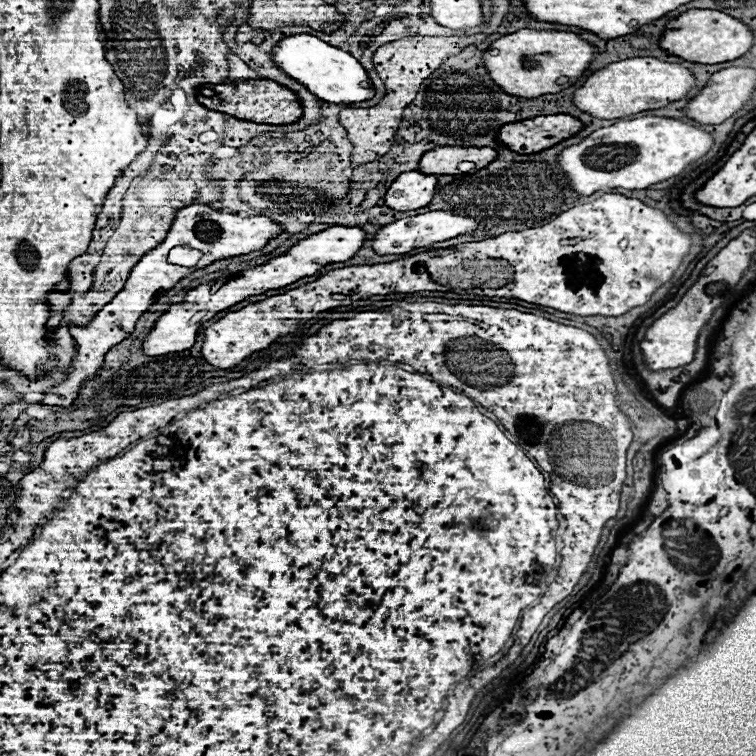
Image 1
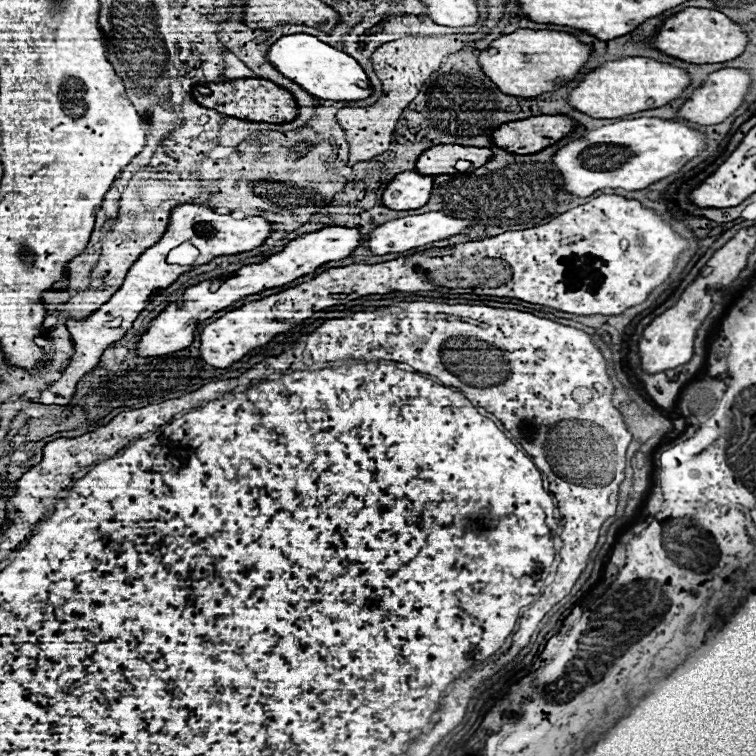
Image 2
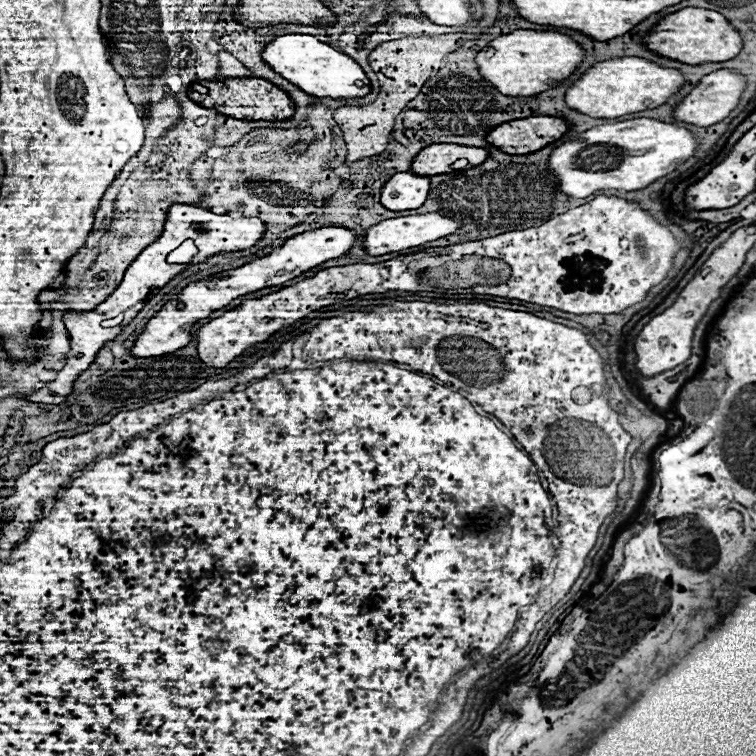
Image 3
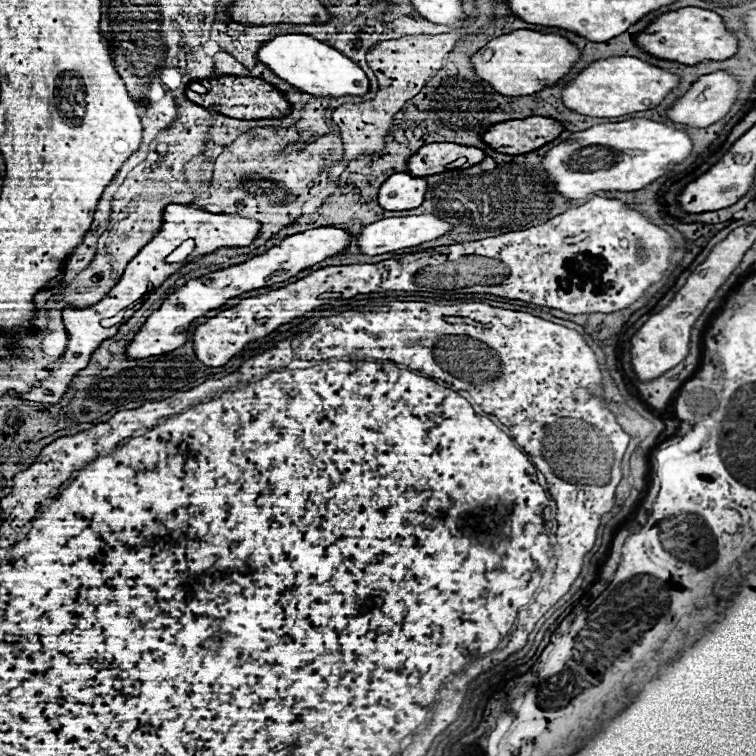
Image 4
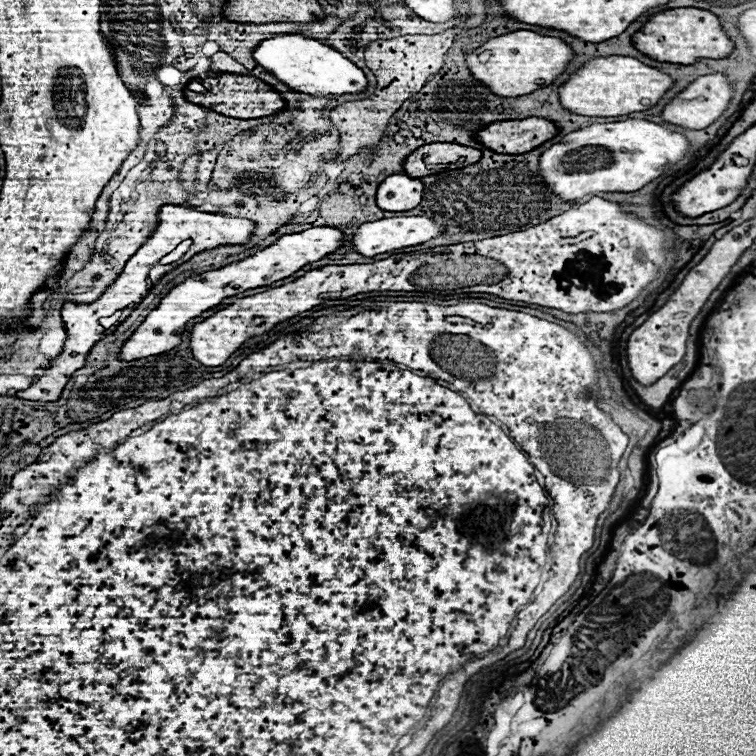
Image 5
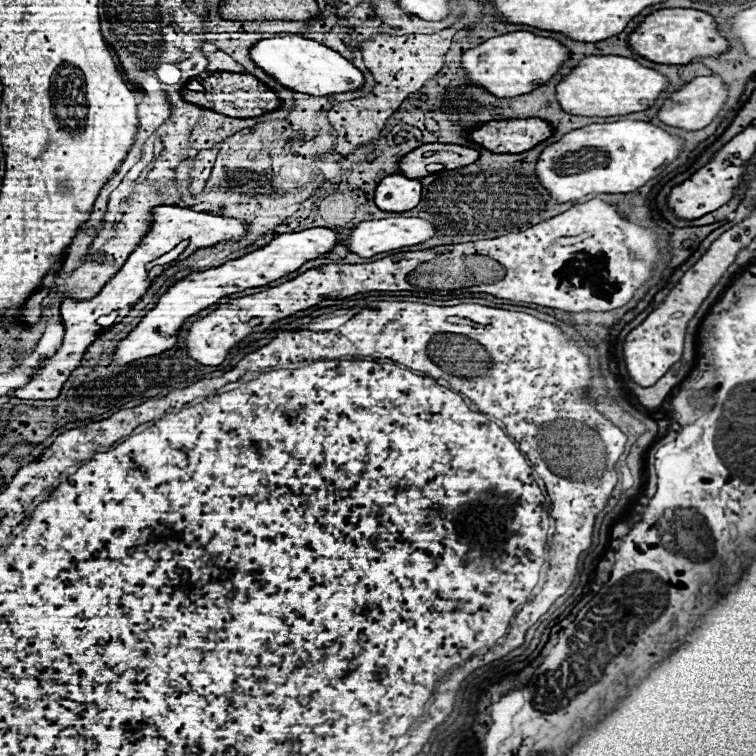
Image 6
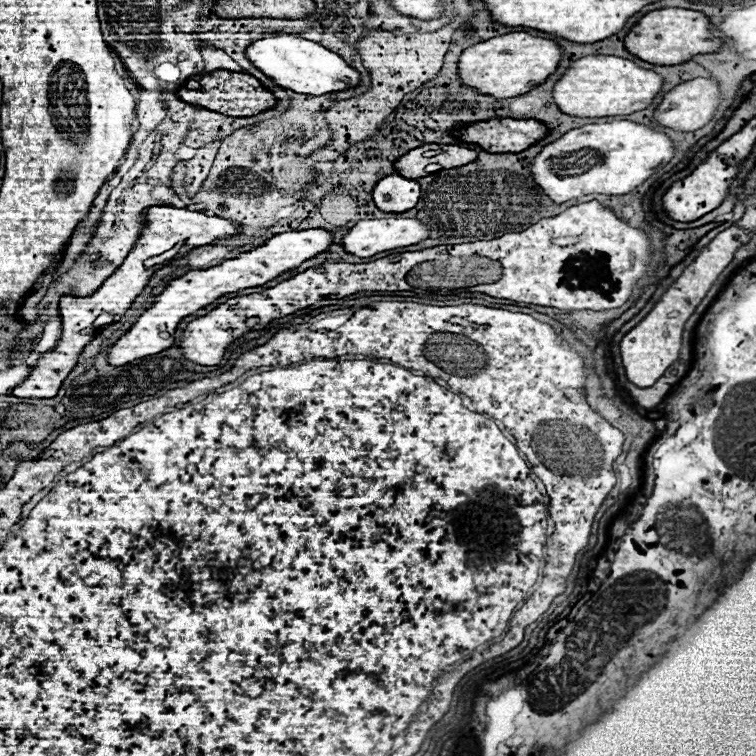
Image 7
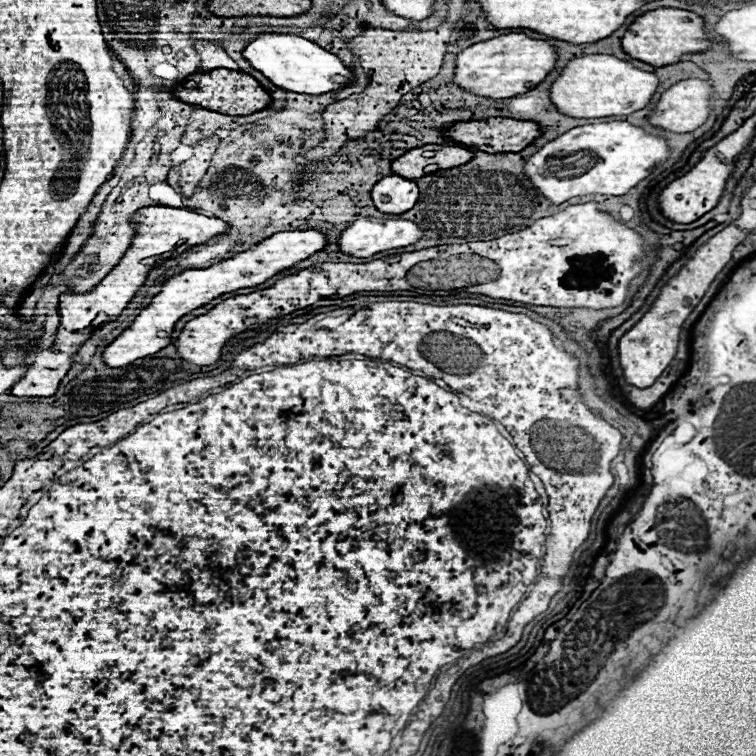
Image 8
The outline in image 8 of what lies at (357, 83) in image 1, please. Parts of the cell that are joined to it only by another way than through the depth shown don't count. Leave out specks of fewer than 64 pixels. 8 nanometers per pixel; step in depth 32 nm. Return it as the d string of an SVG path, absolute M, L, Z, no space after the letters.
M274 32L258 34L258 38L248 42L248 46L242 50L242 56L250 62L252 68L260 70L274 86L298 94L318 96L330 90L340 90L354 82L354 74L342 64L342 60L338 60L338 56L294 34L274 34Z

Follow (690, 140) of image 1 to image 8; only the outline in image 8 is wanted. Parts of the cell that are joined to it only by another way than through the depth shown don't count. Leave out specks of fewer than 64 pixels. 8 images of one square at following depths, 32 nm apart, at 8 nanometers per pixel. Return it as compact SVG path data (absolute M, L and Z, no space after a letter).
M628 122L586 124L546 142L524 164L524 176L550 204L562 204L576 196L620 196L644 180L650 170L668 158L664 138L650 136Z

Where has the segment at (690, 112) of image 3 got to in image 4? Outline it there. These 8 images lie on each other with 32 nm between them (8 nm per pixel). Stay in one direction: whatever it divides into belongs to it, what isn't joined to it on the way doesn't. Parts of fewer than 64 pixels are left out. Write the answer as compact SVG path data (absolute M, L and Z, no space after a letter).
M714 72L714 74L700 76L686 90L686 94L682 94L680 98L674 100L674 106L670 106L666 110L666 118L672 120L674 124L684 124L684 126L692 126L692 128L706 128L706 126L718 122L732 108L736 94L738 94L738 80L734 80L730 74Z

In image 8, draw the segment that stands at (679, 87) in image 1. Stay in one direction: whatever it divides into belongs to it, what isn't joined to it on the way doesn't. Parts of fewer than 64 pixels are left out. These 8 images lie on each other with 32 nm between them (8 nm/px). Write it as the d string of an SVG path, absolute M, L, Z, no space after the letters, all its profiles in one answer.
M584 54L562 68L558 78L552 82L550 100L562 114L570 114L574 118L604 118L642 110L656 88L658 78L652 72L638 70L630 62L618 60L610 54Z

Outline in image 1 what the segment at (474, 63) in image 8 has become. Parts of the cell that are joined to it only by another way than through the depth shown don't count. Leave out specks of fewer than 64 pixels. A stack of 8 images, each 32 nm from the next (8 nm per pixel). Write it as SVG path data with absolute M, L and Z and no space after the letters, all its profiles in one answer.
M524 28L492 42L490 48L482 54L482 62L490 78L506 94L518 94L522 98L538 98L538 94L554 94L554 90L572 86L576 78L580 78L582 72L588 68L594 54L596 48L584 42L578 34Z

